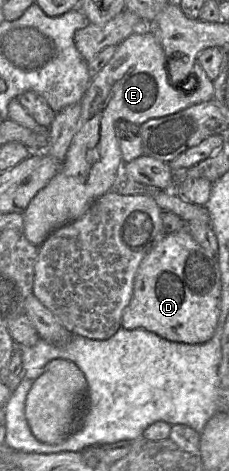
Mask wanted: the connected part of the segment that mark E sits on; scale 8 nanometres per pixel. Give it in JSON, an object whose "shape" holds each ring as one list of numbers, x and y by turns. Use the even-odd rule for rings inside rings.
{"shape":[[138,29,117,46,110,61,91,79,80,102,77,129,60,170,22,213,23,234,31,244,39,247,51,232,81,218,99,197,112,190,124,164,115,133,119,121,140,126,150,119,169,116,213,100,213,81,198,61,194,63,192,75,196,77,193,80,190,76,186,91,172,85,166,54,150,30]]}

